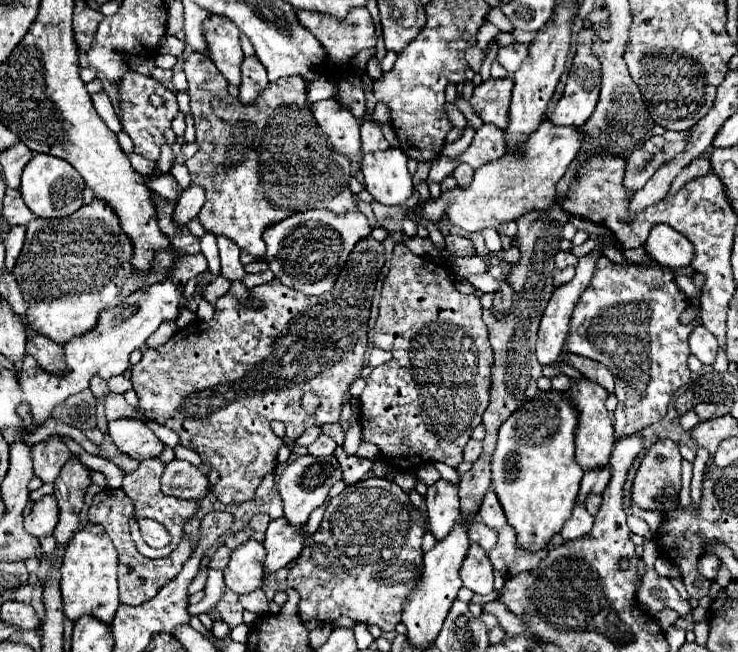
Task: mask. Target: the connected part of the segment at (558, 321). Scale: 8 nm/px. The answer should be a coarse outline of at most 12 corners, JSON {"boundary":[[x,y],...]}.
{"boundary":[[600,248],[582,256],[576,276],[554,290],[540,320],[536,356],[556,362],[574,306],[594,276]]}

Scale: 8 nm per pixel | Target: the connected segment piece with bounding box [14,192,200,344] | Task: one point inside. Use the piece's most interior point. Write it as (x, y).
(70, 269)

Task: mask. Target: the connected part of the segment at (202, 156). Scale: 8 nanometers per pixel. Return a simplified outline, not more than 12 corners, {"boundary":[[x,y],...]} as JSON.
{"boundary":[[184,60],[206,232],[266,252],[266,224],[358,210],[350,158],[302,80],[250,106]]}

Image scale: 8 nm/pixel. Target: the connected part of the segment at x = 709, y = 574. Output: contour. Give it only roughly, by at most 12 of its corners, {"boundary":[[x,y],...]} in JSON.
{"boundary":[[705,554],[698,563],[704,578],[714,580],[721,560]]}

